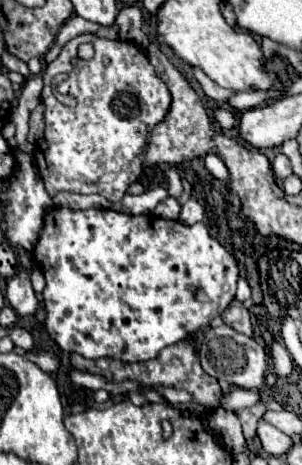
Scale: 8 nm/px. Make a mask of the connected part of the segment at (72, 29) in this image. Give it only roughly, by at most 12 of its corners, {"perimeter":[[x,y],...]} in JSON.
{"perimeter":[[72,16],[60,28],[56,42],[44,56],[46,64],[60,54],[62,46],[78,32],[96,32],[98,24]]}

